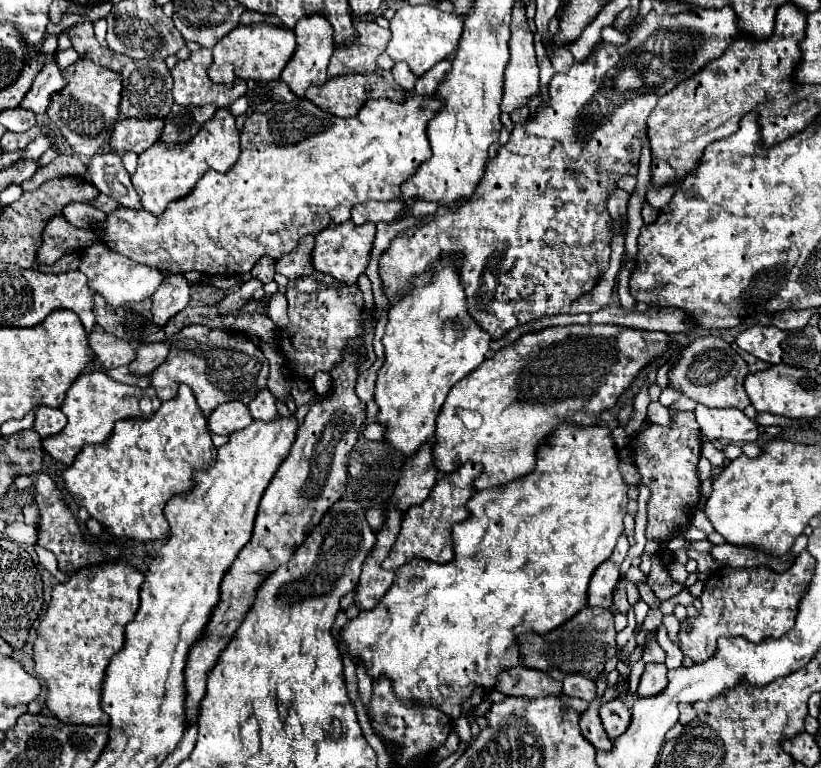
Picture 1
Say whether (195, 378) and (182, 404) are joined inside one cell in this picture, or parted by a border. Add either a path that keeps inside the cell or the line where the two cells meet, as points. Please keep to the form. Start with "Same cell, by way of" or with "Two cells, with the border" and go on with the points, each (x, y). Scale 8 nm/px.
Two cells, with the border (161, 401), (173, 400), (178, 395), (180, 386), (187, 384), (192, 389), (196, 402), (207, 419)

